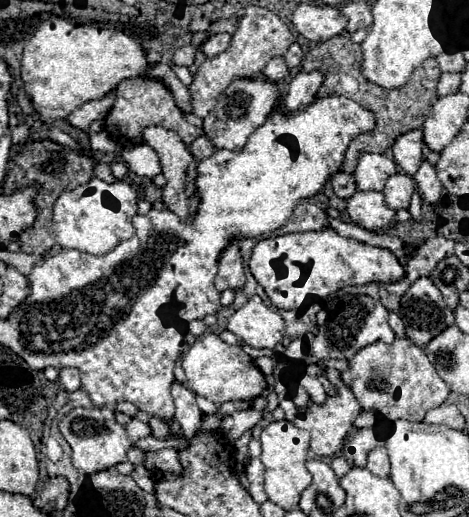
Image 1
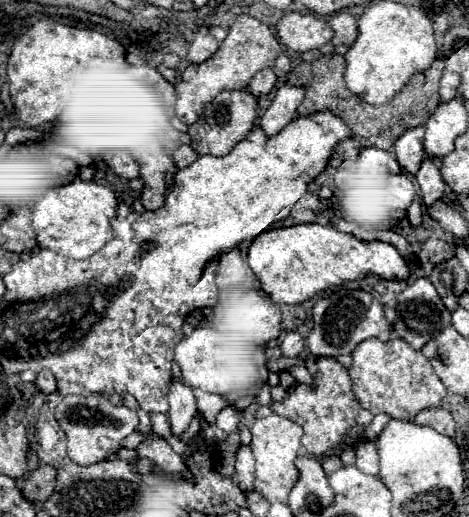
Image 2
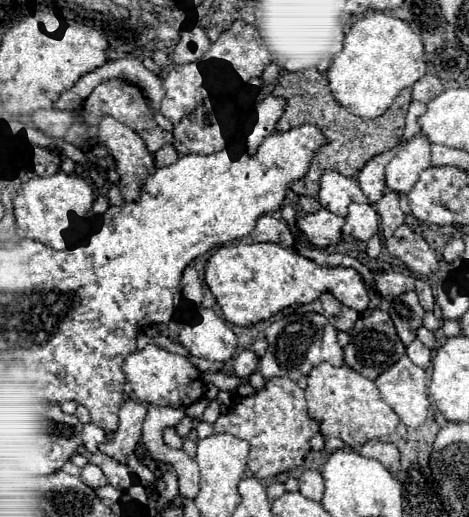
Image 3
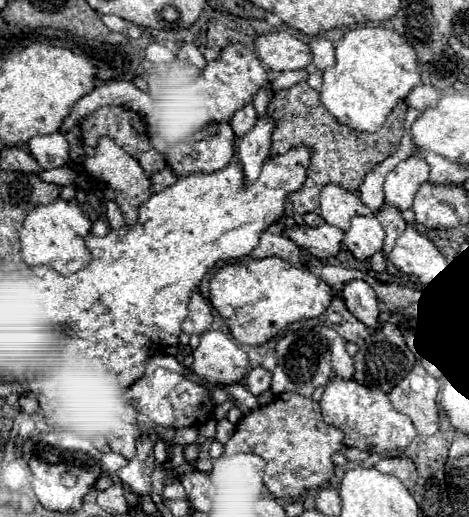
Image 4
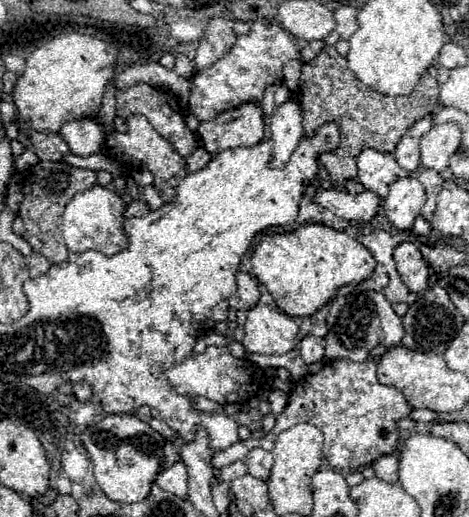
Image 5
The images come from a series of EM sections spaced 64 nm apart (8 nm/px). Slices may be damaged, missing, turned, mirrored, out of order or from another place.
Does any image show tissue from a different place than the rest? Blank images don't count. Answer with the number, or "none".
none

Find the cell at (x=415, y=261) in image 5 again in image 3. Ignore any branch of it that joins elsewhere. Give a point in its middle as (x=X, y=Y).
(x=252, y=283)

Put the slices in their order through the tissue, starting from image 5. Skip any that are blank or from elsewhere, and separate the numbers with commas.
5, 4, 3, 2, 1

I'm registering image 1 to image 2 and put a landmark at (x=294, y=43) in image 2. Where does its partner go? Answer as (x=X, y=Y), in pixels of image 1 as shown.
(x=304, y=33)

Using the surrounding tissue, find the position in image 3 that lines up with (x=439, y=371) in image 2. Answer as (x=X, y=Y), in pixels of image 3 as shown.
(x=390, y=401)

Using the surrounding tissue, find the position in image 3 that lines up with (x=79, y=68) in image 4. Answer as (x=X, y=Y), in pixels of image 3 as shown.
(x=83, y=41)

